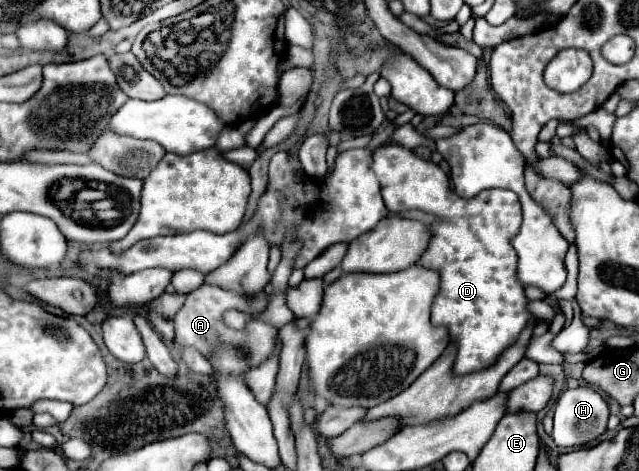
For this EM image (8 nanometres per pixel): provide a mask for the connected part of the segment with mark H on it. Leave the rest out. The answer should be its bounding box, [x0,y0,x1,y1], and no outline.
[551,386,609,446]

